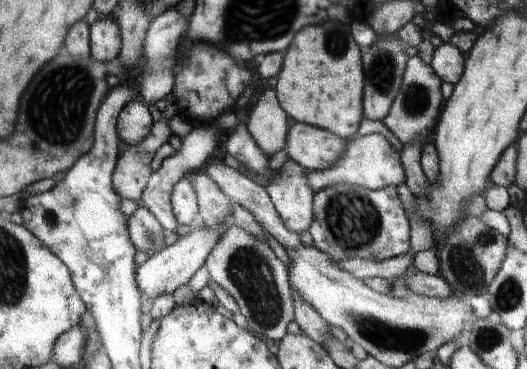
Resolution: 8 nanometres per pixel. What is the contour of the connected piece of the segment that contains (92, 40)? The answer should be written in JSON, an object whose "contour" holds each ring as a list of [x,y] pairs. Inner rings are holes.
{"contour":[[[102,17],[89,26],[89,46],[91,56],[97,61],[119,58],[120,27],[112,22],[112,17]]]}

